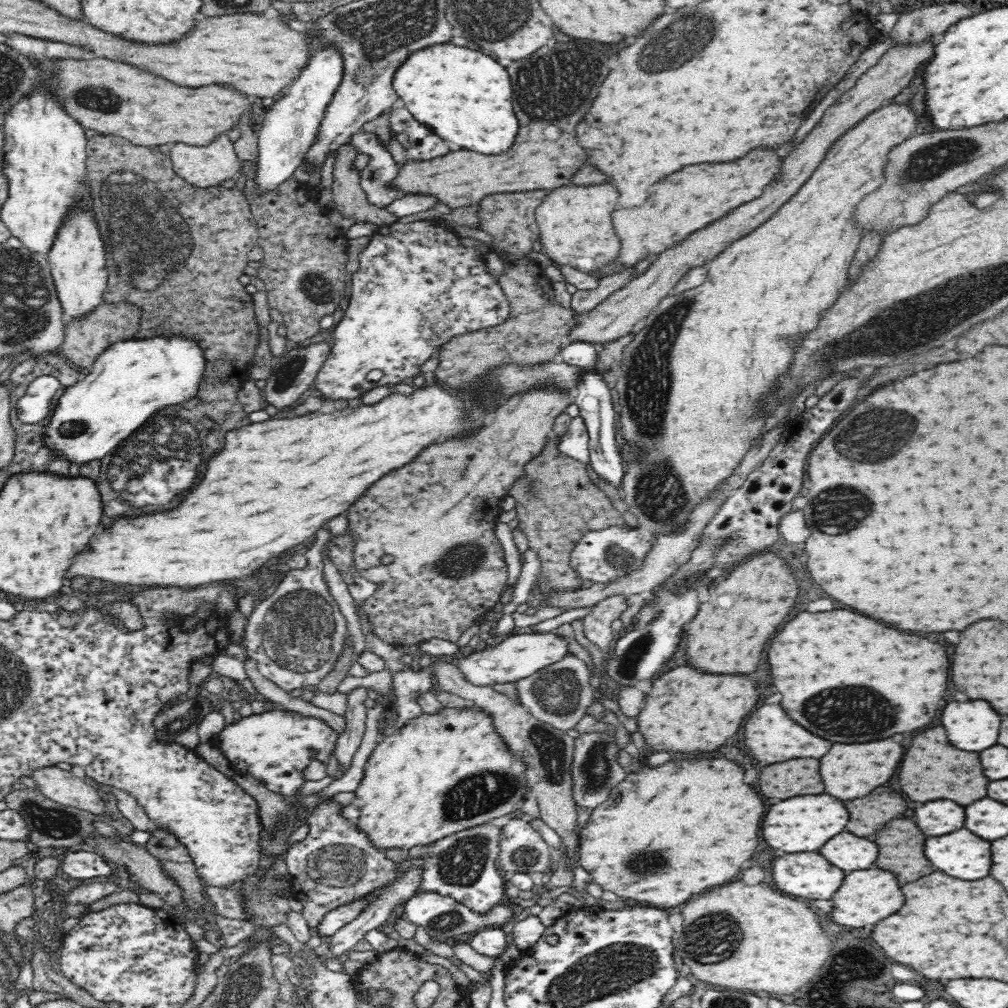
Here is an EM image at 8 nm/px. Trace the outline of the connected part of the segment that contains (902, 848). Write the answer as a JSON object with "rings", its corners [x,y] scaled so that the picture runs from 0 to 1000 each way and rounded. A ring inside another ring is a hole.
{"rings":[[[889,812],[869,827],[873,839],[871,859],[891,867],[893,877],[907,875],[927,865],[921,851],[917,849],[919,829],[903,812]]]}

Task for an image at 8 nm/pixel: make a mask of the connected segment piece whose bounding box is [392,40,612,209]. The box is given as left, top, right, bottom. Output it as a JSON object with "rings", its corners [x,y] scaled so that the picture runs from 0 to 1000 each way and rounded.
{"rings":[[[567,40],[556,42],[550,46],[534,48],[526,58],[518,58],[502,65],[502,71],[508,79],[510,89],[510,109],[516,119],[516,131],[510,147],[498,155],[478,155],[464,149],[446,151],[440,155],[421,161],[406,159],[395,171],[396,175],[389,181],[391,186],[399,188],[400,192],[426,192],[437,197],[438,201],[451,206],[470,205],[484,192],[520,190],[526,188],[548,188],[565,182],[571,171],[579,166],[585,157],[585,149],[575,147],[571,141],[571,125],[575,117],[585,109],[587,101],[593,95],[593,89],[601,75],[605,73],[603,54],[591,46],[587,40]]]}

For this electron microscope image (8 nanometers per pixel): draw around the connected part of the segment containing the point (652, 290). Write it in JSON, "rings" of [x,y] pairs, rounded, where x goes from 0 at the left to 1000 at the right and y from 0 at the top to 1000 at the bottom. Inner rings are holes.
{"rings":[[[923,35],[914,41],[903,41],[902,43],[887,43],[881,48],[870,63],[852,75],[847,85],[839,90],[831,99],[822,105],[813,121],[800,136],[799,140],[784,151],[783,156],[774,165],[774,177],[767,179],[766,183],[760,185],[758,192],[753,193],[750,198],[740,200],[732,206],[728,206],[718,216],[689,230],[681,240],[677,240],[671,246],[665,246],[663,250],[655,252],[648,263],[634,275],[625,277],[621,284],[605,292],[599,300],[596,300],[585,310],[576,313],[574,320],[565,326],[563,340],[582,339],[583,341],[594,341],[595,345],[603,339],[615,337],[623,331],[628,331],[628,325],[660,295],[665,293],[673,282],[673,279],[687,265],[701,262],[714,252],[723,242],[736,236],[739,232],[746,230],[760,217],[763,217],[776,202],[788,194],[819,155],[826,141],[834,136],[843,126],[853,121],[860,113],[873,107],[877,101],[891,95],[899,85],[905,83],[909,71],[915,67],[915,63],[923,62],[927,56],[929,36]]]}

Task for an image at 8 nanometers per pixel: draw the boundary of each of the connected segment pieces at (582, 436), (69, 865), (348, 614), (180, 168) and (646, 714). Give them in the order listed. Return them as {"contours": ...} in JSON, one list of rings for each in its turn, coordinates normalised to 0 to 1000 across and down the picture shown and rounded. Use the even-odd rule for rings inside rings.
{"contours":[[[[575,412],[571,413],[565,417],[563,427],[555,436],[557,449],[576,458],[580,463],[586,460],[584,431],[581,425],[579,415],[576,415]]],[[[73,844],[61,851],[61,864],[71,872],[88,872],[96,869],[108,869],[110,861],[99,847],[85,844]]],[[[320,554],[320,572],[323,581],[325,582],[325,588],[329,591],[337,608],[343,614],[343,624],[349,630],[351,635],[351,655],[353,658],[355,655],[355,649],[362,645],[361,643],[361,632],[357,625],[356,611],[352,608],[351,595],[345,585],[345,580],[340,576],[339,571],[336,569],[333,562],[327,558],[324,554]]],[[[224,132],[218,133],[206,145],[190,145],[181,141],[171,143],[167,154],[174,173],[196,187],[208,187],[218,184],[220,180],[234,178],[239,169],[239,160]]],[[[687,659],[669,663],[657,669],[653,675],[648,675],[645,687],[641,690],[641,698],[633,708],[635,726],[641,730],[643,738],[649,744],[669,744],[677,748],[687,746],[704,746],[718,738],[720,732],[734,724],[736,714],[748,704],[750,696],[754,694],[756,683],[742,671],[742,669],[700,669],[688,663]]]]}

